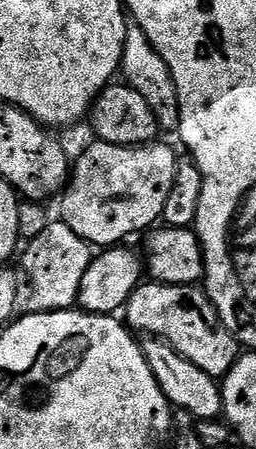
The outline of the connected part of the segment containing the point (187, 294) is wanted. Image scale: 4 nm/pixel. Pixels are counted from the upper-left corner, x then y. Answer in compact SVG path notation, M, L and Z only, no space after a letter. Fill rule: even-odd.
M142 282L125 304L123 319L134 332L142 331L142 336L163 340L175 353L187 357L191 365L199 365L203 373L218 381L224 380L239 358L237 338L223 325L215 305L200 286Z

